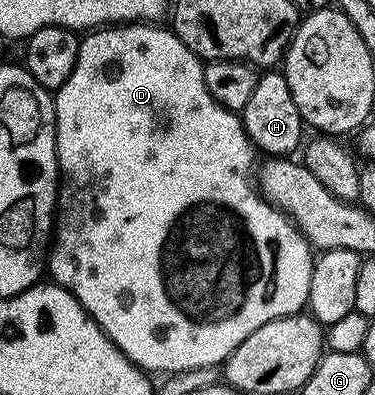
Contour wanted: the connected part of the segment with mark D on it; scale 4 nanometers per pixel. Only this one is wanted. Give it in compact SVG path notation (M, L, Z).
M123 23L123 24L120 24L120 25L112 25L112 26L109 26L109 27L99 27L99 28L97 28L97 29L95 29L95 30L93 30L93 31L90 31L90 32L87 32L87 33L86 33L86 34L85 34L85 36L83 36L83 37L82 37L82 38L81 38L81 40L79 40L79 43L78 43L78 54L77 54L77 55L76 55L76 67L72 67L72 75L68 75L68 79L67 79L67 80L66 80L66 82L65 82L65 83L64 83L64 84L62 84L62 85L61 85L61 86L60 86L60 88L59 88L59 89L57 89L57 91L56 91L56 92L55 92L55 93L54 93L54 94L53 94L53 99L54 99L54 130L55 130L55 131L56 131L56 147L57 147L57 148L58 148L58 176L59 176L59 178L60 178L60 180L59 180L59 182L58 182L58 203L57 203L57 206L56 206L56 220L55 220L55 222L54 222L54 224L53 224L53 226L52 226L52 244L51 244L51 245L50 245L50 246L49 246L49 249L48 249L48 273L51 273L51 275L52 275L52 276L54 276L54 277L51 277L51 278L52 278L52 281L53 281L53 284L55 284L55 285L62 285L62 286L64 286L64 288L66 288L66 290L68 290L68 291L69 291L69 293L71 293L71 294L72 294L72 296L73 296L73 297L74 297L74 298L75 298L75 299L76 299L76 300L78 300L78 302L79 302L79 303L80 303L80 304L81 304L81 305L82 305L82 306L83 306L83 307L84 307L84 311L85 311L85 312L86 312L86 313L87 313L87 315L88 315L88 316L90 316L90 318L91 318L91 319L93 319L93 321L95 321L95 322L96 322L96 324L97 324L97 325L98 325L98 326L100 326L100 328L101 328L101 329L102 329L102 330L103 330L103 331L105 331L105 333L106 333L106 337L107 337L107 338L108 338L108 339L109 339L109 340L110 340L110 341L111 341L111 342L112 342L112 344L114 344L114 345L115 345L115 347L117 347L117 348L118 348L118 349L119 349L119 350L120 350L120 352L121 352L121 353L122 353L122 354L123 354L123 355L124 355L124 356L126 356L126 358L127 358L127 359L128 359L128 360L129 360L129 361L130 361L130 362L131 362L131 363L133 363L133 364L134 364L134 365L137 365L137 366L138 366L138 368L139 368L139 369L141 369L141 370L143 370L143 371L145 371L145 372L146 372L146 373L147 373L147 374L150 374L150 375L155 375L155 374L154 374L154 373L186 373L186 372L188 372L188 371L189 371L189 369L206 369L206 368L208 368L208 367L209 367L209 365L216 365L216 367L218 367L218 366L221 366L221 365L222 365L222 364L223 364L223 362L224 362L224 361L225 361L225 360L226 360L226 358L227 358L227 357L228 357L228 356L229 356L229 354L230 354L230 353L232 353L232 352L234 352L234 351L236 351L236 347L238 347L238 346L240 346L240 343L242 343L242 342L243 342L243 341L244 341L244 339L247 339L247 337L248 337L248 335L250 335L250 334L251 334L251 333L252 333L252 331L256 331L256 329L257 329L257 328L258 328L258 327L263 327L263 325L264 325L264 323L268 323L268 321L269 321L269 320L276 320L276 319L280 319L280 318L281 318L281 317L282 317L282 316L292 316L292 315L294 315L294 314L297 314L297 313L298 313L298 312L299 312L299 310L301 310L301 309L302 309L302 308L303 308L303 306L305 306L305 305L306 305L306 304L307 304L307 302L309 302L309 300L310 300L310 284L311 284L311 283L312 283L312 267L313 267L313 266L314 266L314 258L315 258L315 254L314 254L314 253L313 253L313 252L312 252L312 246L311 246L311 244L310 244L310 242L309 242L309 241L307 241L307 240L306 240L306 238L305 238L305 237L303 237L303 235L302 235L302 233L301 233L301 231L300 231L300 230L298 230L298 229L297 229L297 227L295 227L295 225L294 225L294 223L293 223L293 221L291 221L291 220L290 220L290 218L289 218L289 217L287 217L287 216L286 216L286 214L284 214L284 213L281 213L281 211L280 211L280 210L278 210L278 209L276 209L276 208L274 208L274 206L273 206L273 205L271 205L271 204L270 204L270 202L269 202L269 201L267 201L267 200L265 200L265 199L264 199L264 198L263 198L263 196L262 196L262 194L261 194L261 192L259 192L259 190L258 190L258 189L257 189L257 188L256 188L256 185L255 185L255 182L254 182L254 181L253 181L253 180L252 180L252 170L253 170L253 169L254 169L254 168L255 168L255 165L256 165L256 160L255 160L255 161L254 161L254 157L255 157L255 158L256 158L256 150L255 150L255 148L254 148L254 146L253 146L253 145L251 145L251 144L250 144L250 140L249 140L249 139L248 139L248 135L247 135L247 134L246 134L246 132L245 132L245 131L244 131L244 127L243 127L243 126L242 126L242 119L241 119L241 116L239 116L239 114L238 114L238 113L237 113L237 112L235 112L235 110L233 110L233 109L226 109L226 108L225 108L225 107L224 107L224 106L222 106L222 104L221 104L221 103L220 103L220 102L219 102L219 101L218 101L218 100L216 100L216 99L215 99L215 98L214 98L214 97L213 97L213 95L211 95L211 94L210 94L210 92L209 92L209 91L208 91L208 87L207 87L207 86L206 86L206 84L205 84L205 83L204 83L204 79L203 79L203 78L202 78L202 70L203 70L203 68L204 68L204 65L203 65L203 62L202 62L202 61L201 61L201 60L200 60L200 58L198 58L198 57L197 57L197 56L196 56L196 55L195 55L195 54L194 54L194 52L192 52L192 50L191 50L191 49L189 49L189 47L187 47L187 45L185 45L185 43L184 43L184 42L182 42L182 41L181 41L181 39L180 39L180 38L179 38L179 37L177 37L177 36L176 36L176 34L175 34L175 33L174 33L174 31L173 31L173 28L170 28L170 27L166 27L166 29L161 29L161 28L162 28L162 27L163 27L163 26L162 26L162 25L161 25L161 24L158 24L158 23Z

